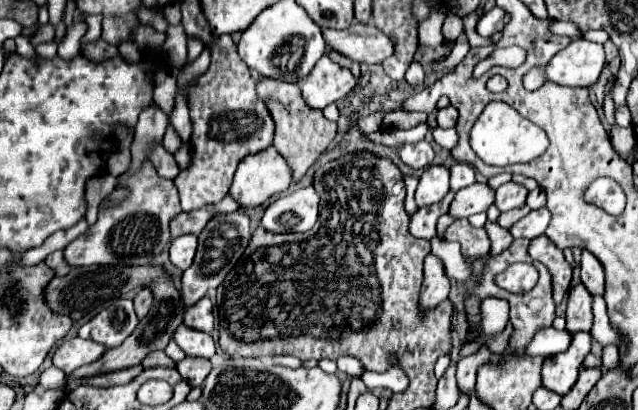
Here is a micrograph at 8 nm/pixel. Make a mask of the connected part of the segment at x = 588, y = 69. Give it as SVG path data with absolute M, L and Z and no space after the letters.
M574 39L566 49L556 53L544 67L534 67L524 75L526 89L540 89L546 81L568 87L590 87L598 81L606 65L604 49L600 43Z

